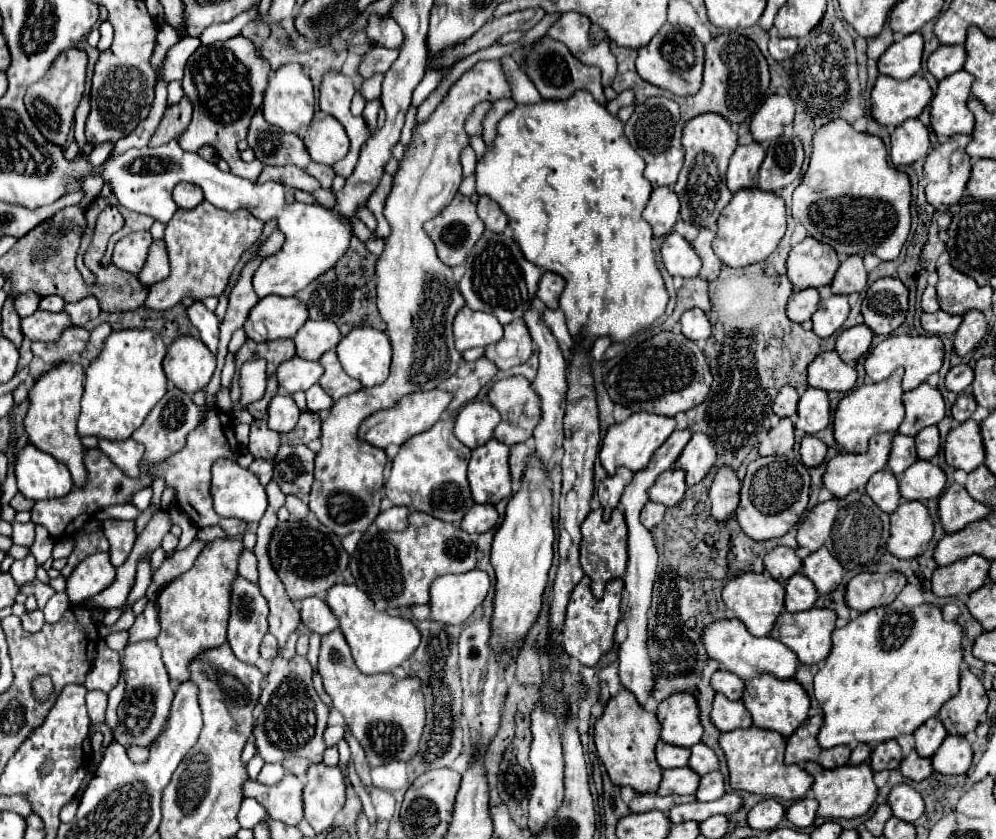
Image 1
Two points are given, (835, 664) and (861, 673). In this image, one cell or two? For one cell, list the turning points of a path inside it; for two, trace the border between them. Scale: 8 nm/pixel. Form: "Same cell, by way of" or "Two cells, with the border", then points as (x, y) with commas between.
Same cell, by way of (848, 668)

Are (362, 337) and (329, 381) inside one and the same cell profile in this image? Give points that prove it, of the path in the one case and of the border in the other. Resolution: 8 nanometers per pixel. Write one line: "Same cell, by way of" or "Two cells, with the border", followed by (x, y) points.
Two cells, with the border (335, 350), (338, 359), (340, 360), (342, 367), (344, 368), (344, 371), (350, 377), (353, 377), (354, 379), (361, 381), (363, 388)

